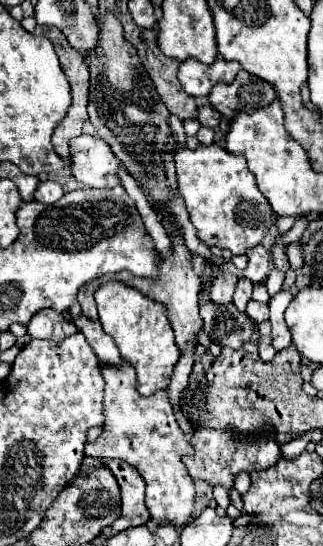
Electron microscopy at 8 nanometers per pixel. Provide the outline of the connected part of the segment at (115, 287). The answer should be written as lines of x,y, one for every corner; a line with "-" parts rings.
120,280
102,284
94,296
104,332
114,338
122,358
130,362
138,374
138,392
150,396
158,390
166,390
180,358
180,348
176,346
166,306

